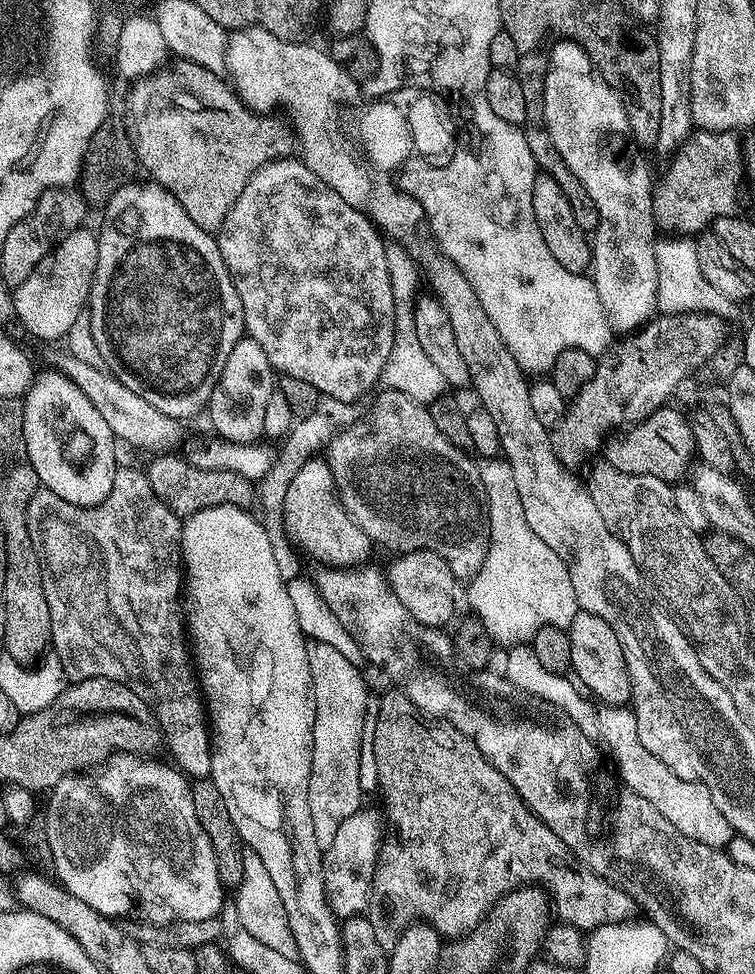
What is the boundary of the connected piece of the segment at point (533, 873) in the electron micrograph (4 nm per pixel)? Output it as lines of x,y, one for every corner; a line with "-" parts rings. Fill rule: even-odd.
403,690
388,692
380,700
380,705
375,705
374,716
376,712
376,725
370,728
370,744
372,740
372,756
376,759
376,772
380,775
380,788
384,791
384,796
388,802
386,807
386,818
390,823
390,831
385,835
384,842
380,848
380,856
377,858
377,868
372,882
371,903
366,909
368,921
373,924
378,934
378,942
386,950
390,950
398,942
398,938
410,925
423,922
435,928
444,938
461,938
468,933
472,933
474,928
491,907
494,906
505,892
515,888
521,888
524,885
539,885
550,897
551,907
555,915
565,924
572,924
575,928
581,930
591,930
602,926
603,924
615,924
629,919
628,916
634,909
632,897
627,896
615,884
609,880
604,880
598,874
585,870
583,867
575,866
571,868
564,860
552,860
552,844
554,837
552,831
534,815
531,810
524,805
524,800
510,786
510,782
497,770
486,757
480,753
478,746
467,736
462,734
447,720
439,720
436,716
429,716
423,712

